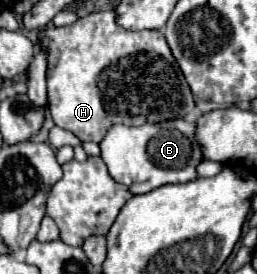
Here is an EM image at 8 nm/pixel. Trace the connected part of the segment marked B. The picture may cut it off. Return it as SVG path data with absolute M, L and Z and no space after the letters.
M171 119L163 123L145 123L139 127L111 125L99 143L101 159L111 177L129 185L133 195L149 193L167 183L187 183L197 179L197 165L205 159L203 149L195 139L197 123L189 119Z

